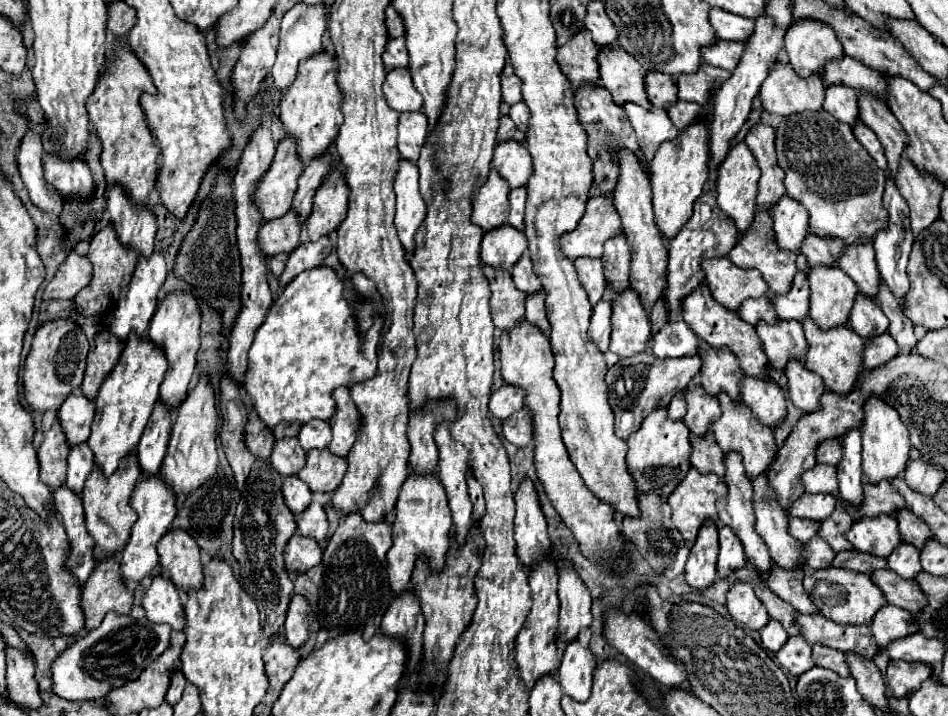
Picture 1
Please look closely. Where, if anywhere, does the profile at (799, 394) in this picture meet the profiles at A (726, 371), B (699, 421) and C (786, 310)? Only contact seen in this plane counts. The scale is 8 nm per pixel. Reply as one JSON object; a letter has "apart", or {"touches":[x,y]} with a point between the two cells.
{"A":"apart","B":"apart","C":"apart"}

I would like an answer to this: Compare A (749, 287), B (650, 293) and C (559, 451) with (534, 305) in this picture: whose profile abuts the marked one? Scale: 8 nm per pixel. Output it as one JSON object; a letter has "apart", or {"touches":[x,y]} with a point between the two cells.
{"A":"apart","B":"apart","C":{"touches":[536,326]}}

